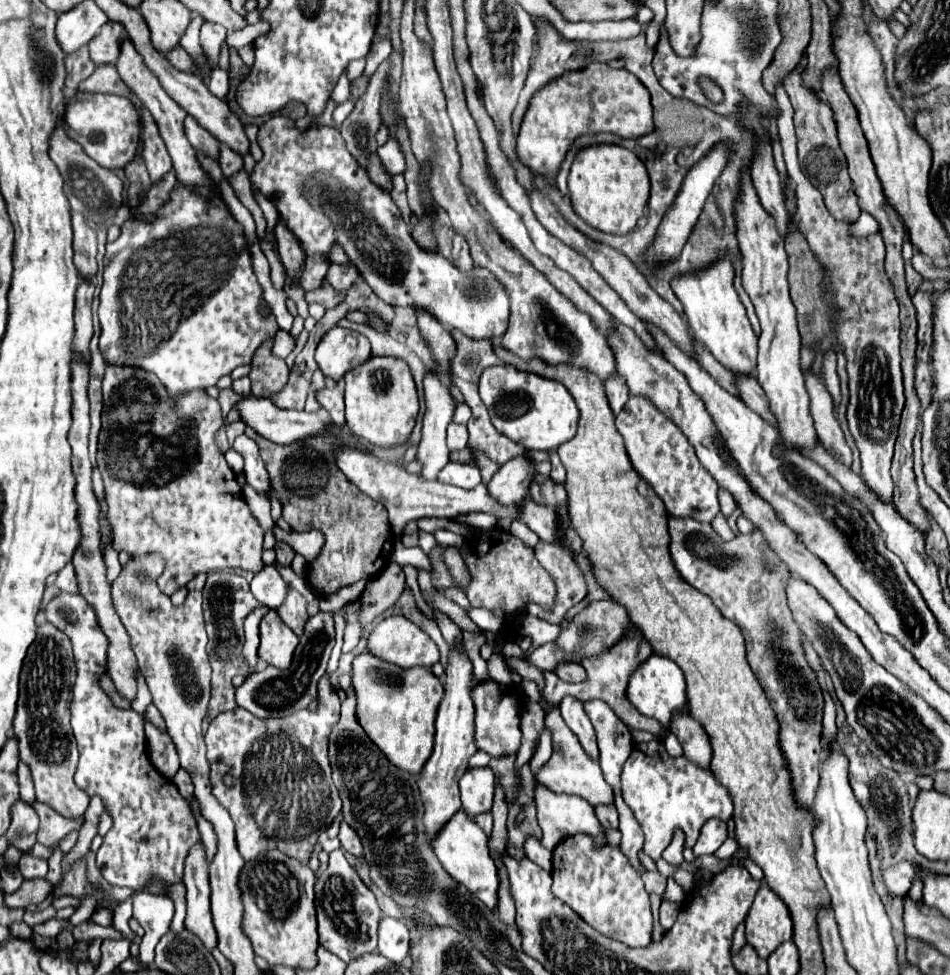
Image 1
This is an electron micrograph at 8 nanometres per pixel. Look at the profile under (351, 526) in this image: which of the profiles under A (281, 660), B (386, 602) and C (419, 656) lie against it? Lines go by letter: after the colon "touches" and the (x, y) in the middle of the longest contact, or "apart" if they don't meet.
A: apart
B: touches (380, 570)
C: apart

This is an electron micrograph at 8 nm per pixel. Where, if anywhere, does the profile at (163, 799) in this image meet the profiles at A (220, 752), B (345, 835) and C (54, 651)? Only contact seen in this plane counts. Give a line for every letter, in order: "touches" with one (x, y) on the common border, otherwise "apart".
A: apart
B: apart
C: touches (69, 704)

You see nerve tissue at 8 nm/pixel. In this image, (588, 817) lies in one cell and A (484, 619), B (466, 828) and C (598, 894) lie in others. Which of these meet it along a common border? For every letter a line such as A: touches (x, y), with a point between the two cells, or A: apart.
A: apart
B: apart
C: touches (585, 836)

